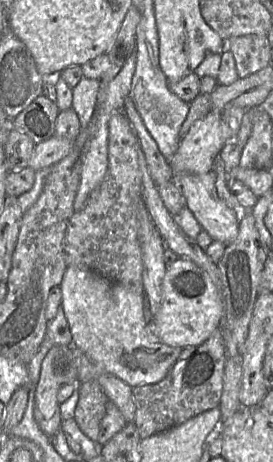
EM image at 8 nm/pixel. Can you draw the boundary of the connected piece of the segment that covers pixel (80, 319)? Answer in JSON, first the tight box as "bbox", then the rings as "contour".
{"bbox":[60,265,183,387],"contour":[[[76,265],[68,266],[60,288],[62,305],[72,332],[74,349],[83,352],[98,366],[132,387],[155,384],[166,377],[183,348],[164,344],[156,334],[150,331],[150,324],[145,318],[145,293],[137,293],[87,267]]]}

